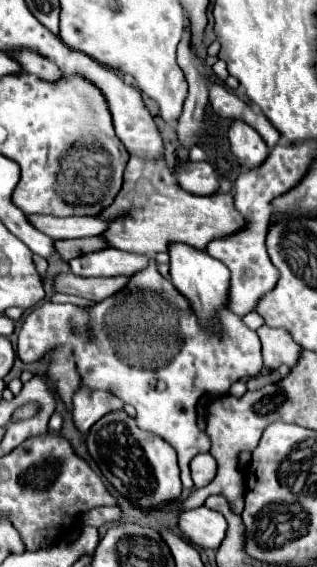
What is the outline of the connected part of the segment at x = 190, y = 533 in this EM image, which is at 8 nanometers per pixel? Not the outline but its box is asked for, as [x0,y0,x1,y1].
[179,507,227,547]

